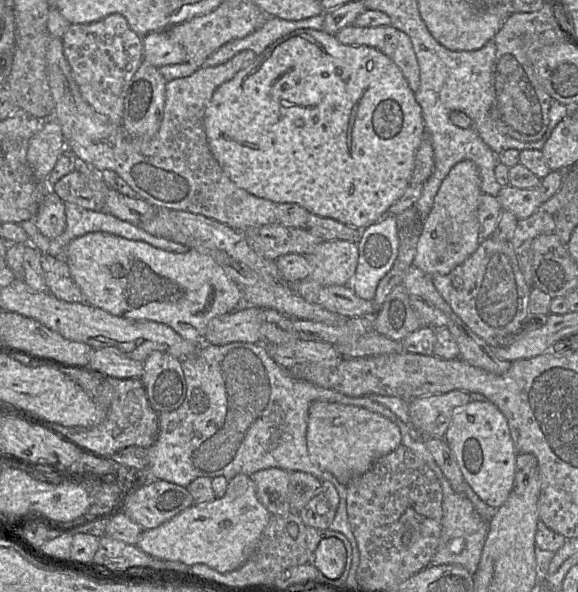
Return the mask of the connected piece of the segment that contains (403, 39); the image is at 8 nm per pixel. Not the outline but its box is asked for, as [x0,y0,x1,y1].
[335,25,420,93]

